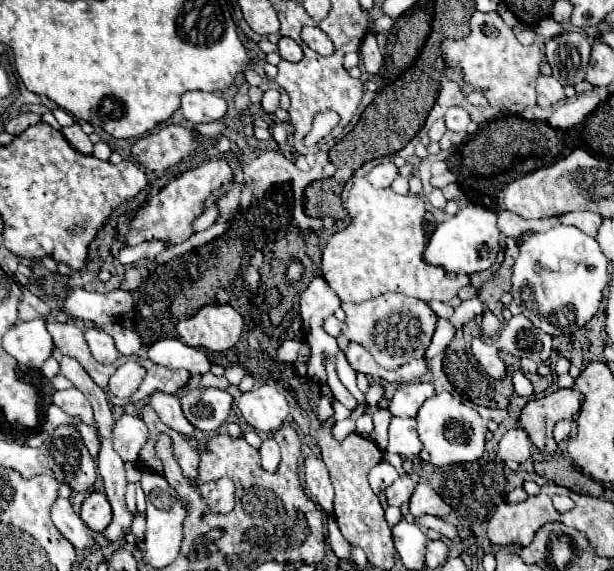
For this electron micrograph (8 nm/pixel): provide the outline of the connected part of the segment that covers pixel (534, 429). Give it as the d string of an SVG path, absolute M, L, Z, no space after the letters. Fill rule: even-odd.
M557 390L541 400L527 402L519 424L529 434L531 442L543 450L547 444L547 430L551 430L551 426L563 418L573 418L573 414L579 412L581 404L583 396L577 390Z

